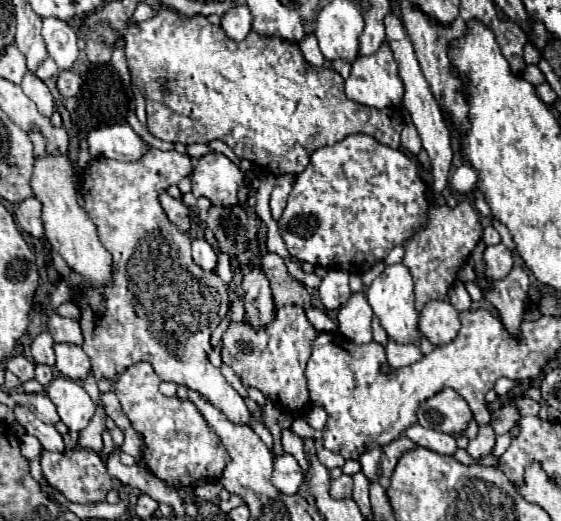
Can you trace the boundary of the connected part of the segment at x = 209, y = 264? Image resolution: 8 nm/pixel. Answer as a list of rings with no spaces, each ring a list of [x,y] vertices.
[[[198,237],[192,241],[192,257],[204,271],[216,269],[216,253],[204,237]]]

